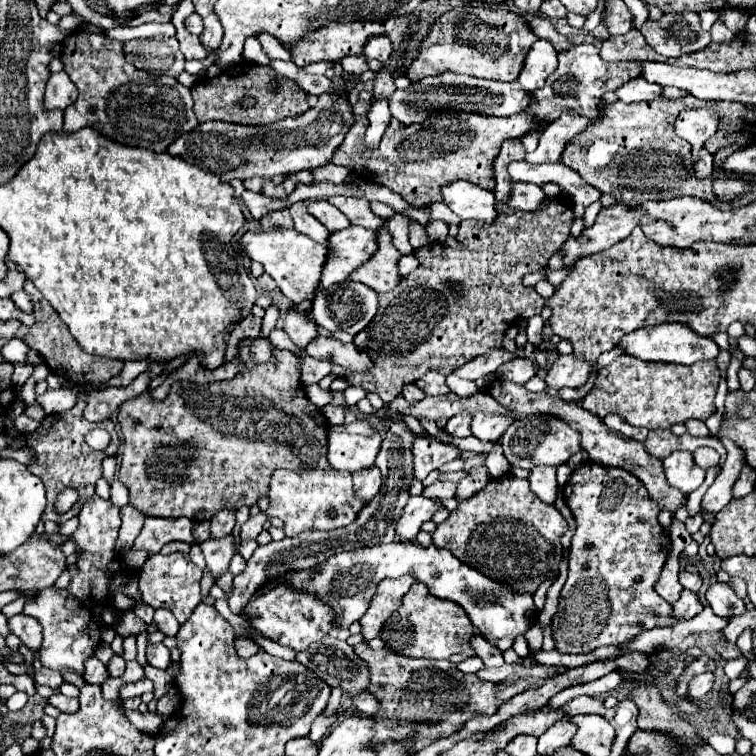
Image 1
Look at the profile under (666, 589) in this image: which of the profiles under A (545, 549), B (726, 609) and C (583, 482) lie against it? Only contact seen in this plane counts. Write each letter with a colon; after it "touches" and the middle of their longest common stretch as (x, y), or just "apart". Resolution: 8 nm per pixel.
A: apart
B: apart
C: touches (658, 578)

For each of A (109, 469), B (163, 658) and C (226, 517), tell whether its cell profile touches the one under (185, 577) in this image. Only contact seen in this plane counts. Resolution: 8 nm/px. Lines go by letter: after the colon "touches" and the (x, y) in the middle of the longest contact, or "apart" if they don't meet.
A: apart
B: apart
C: apart

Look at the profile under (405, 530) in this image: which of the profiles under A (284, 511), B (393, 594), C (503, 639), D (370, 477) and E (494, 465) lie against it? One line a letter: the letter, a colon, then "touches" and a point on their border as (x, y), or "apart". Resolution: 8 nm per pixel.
A: apart
B: apart
C: touches (404, 541)
D: apart
E: apart

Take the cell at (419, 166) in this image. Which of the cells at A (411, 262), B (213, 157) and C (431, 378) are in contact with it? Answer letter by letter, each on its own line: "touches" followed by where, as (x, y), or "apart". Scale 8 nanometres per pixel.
A: apart
B: touches (343, 140)
C: apart

